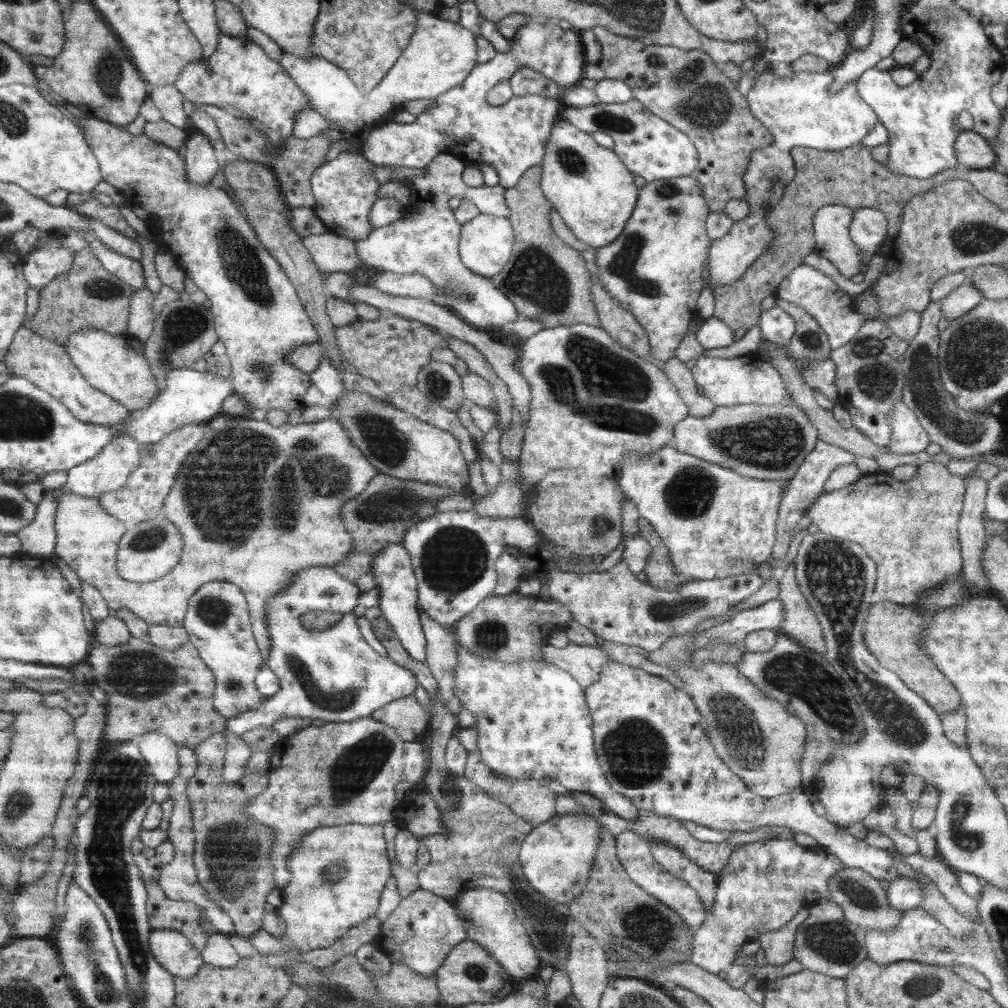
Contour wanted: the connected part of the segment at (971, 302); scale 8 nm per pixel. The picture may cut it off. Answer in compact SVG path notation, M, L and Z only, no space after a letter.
M965 281L940 301L940 308L943 316L950 322L968 314L983 298L982 293L972 285L971 281Z

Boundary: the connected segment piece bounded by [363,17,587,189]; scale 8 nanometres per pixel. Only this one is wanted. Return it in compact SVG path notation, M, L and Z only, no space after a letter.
M543 18L536 22L531 19L510 40L511 49L508 52L497 54L484 64L477 64L470 74L458 86L448 92L437 96L428 110L418 115L412 123L395 123L392 119L376 126L366 139L363 156L373 164L380 166L406 166L406 168L426 168L430 161L437 155L448 152L459 158L463 163L487 162L491 164L499 176L499 185L506 189L516 186L523 172L533 166L541 166L540 140L532 138L532 134L520 134L518 118L498 118L498 112L492 112L492 105L486 101L486 94L496 84L506 82L520 68L528 67L540 74L554 80L556 86L567 89L580 83L583 78L584 66L587 63L580 33L574 29L562 29L558 22Z

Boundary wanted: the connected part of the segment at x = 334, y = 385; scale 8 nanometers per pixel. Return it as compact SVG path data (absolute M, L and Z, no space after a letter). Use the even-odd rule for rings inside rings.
M323 355L319 366L309 374L309 377L312 384L322 393L322 403L328 408L334 405L338 397L342 397L345 389L342 376L329 357Z

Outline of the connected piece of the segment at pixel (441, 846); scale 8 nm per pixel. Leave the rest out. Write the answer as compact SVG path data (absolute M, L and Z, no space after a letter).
M436 699L433 702L433 717L430 722L430 733L432 743L430 743L431 763L423 778L427 791L434 798L434 803L438 811L442 813L443 826L447 828L447 835L442 833L426 835L419 839L420 844L424 844L430 852L430 864L424 870L418 870L418 885L421 890L428 890L439 897L447 899L448 896L455 896L459 892L469 889L492 889L504 894L513 906L516 916L522 922L526 934L531 940L532 946L536 949L536 954L542 965L561 966L570 954L569 948L572 937L579 929L577 920L570 914L568 905L556 902L537 893L526 880L523 868L519 859L519 852L522 842L533 826L526 820L518 817L508 809L508 805L494 800L486 794L480 787L471 781L458 779L445 764L445 750L448 742L453 738L455 731L459 729L458 717L444 704L444 701Z

